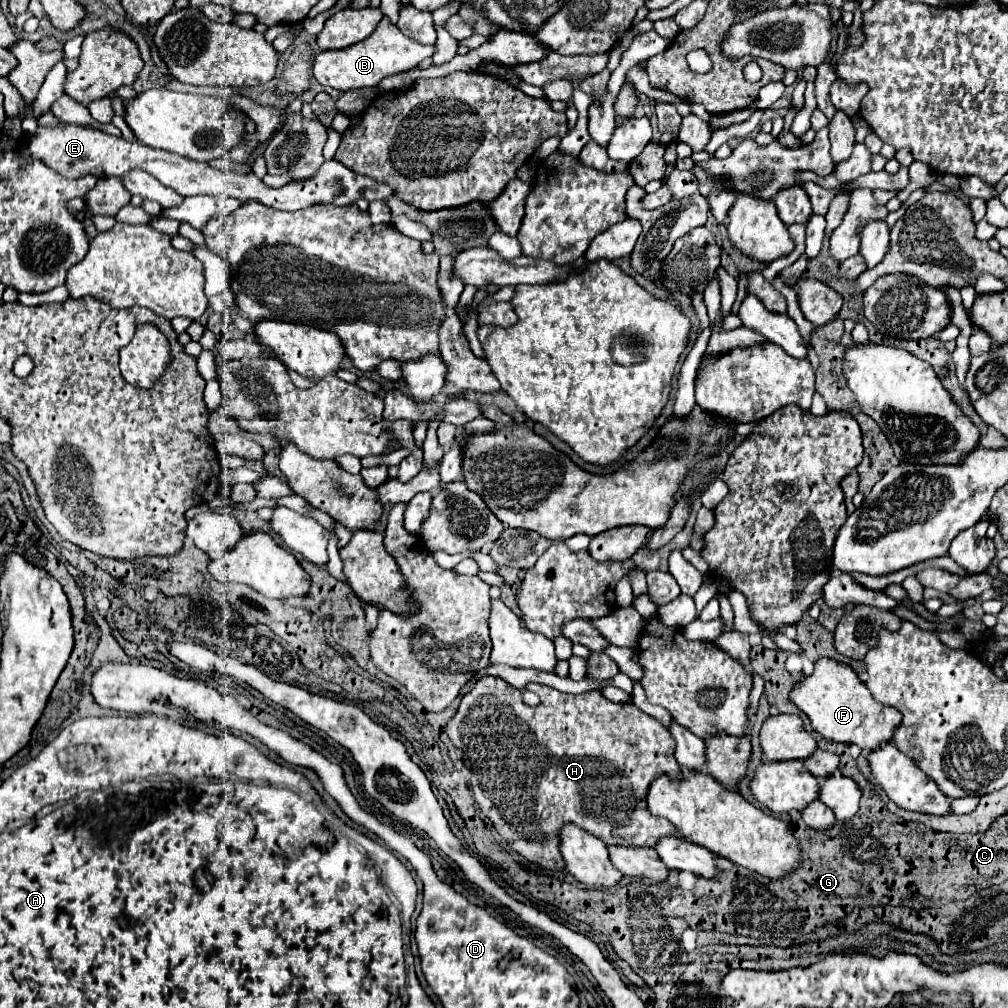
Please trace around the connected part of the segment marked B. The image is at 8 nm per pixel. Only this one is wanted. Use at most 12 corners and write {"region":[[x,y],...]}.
{"region":[[383,17],[363,43],[315,57],[313,75],[339,91],[375,87],[417,67],[435,45]]}

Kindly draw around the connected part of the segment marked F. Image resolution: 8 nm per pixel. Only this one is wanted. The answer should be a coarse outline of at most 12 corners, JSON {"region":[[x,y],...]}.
{"region":[[817,659],[789,699],[831,741],[873,751],[897,709],[849,665]]}

